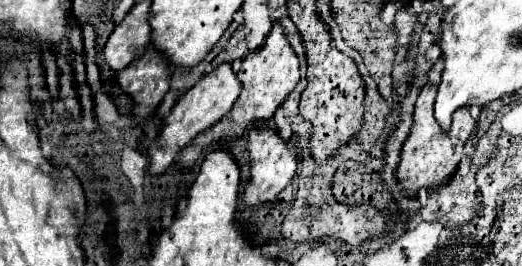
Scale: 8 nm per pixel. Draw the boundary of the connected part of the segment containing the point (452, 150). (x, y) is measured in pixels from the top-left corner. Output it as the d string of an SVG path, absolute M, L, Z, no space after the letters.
M443 58L437 60L437 64L431 68L429 72L429 82L425 84L425 88L421 90L417 104L415 104L415 122L411 126L411 132L403 144L401 150L401 160L397 166L397 182L399 188L403 192L403 196L417 196L417 192L421 188L435 188L441 182L445 182L447 178L451 178L459 166L459 162L463 160L463 146L467 142L467 138L471 136L471 132L475 130L475 120L469 114L469 108L459 108L453 116L453 124L451 124L451 132L445 134L441 132L439 124L435 122L433 116L433 102L435 102L435 92L439 86L439 76L443 70Z

